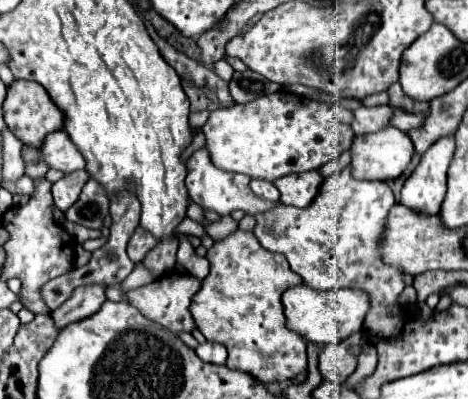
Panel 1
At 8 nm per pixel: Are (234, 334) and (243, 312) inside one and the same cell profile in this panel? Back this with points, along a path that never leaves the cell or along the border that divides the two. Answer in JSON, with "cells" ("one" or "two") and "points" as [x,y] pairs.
{"cells":"one","points":[[243,332],[235,315],[233,307]]}

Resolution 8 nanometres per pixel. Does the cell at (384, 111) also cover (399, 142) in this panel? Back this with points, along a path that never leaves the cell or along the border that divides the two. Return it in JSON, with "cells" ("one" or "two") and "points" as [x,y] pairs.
{"cells":"two","points":[[356,136],[366,135],[367,133],[376,133],[391,126]]}

